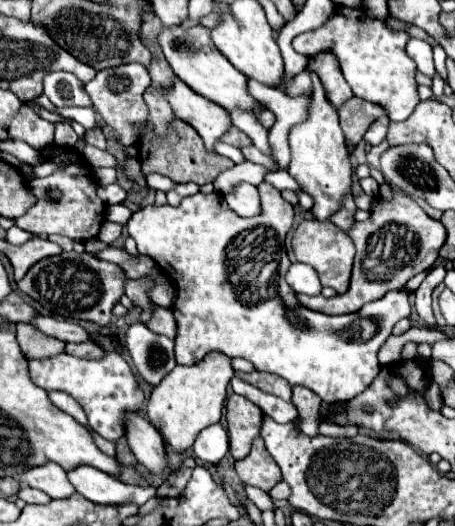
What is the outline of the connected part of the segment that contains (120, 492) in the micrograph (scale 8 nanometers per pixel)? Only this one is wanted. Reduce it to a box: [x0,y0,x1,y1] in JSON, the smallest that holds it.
[68,465,156,505]

